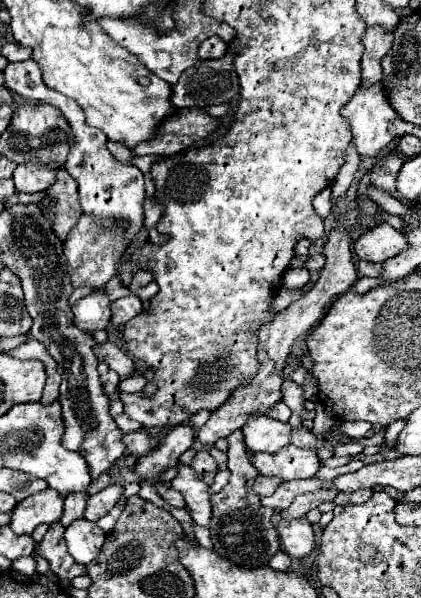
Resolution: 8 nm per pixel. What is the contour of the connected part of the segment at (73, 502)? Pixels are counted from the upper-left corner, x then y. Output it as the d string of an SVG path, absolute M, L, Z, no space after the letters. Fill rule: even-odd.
M68 495L64 501L64 515L60 519L60 523L64 527L68 527L72 521L82 519L84 517L84 507L86 507L88 495Z

